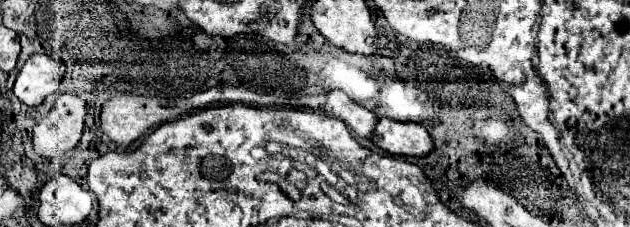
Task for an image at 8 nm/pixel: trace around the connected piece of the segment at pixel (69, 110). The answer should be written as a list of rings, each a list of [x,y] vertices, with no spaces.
[[[73,94],[59,96],[53,110],[33,128],[33,148],[39,156],[57,158],[77,146],[85,126],[87,106]]]

